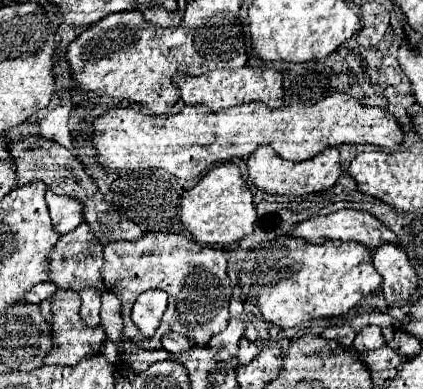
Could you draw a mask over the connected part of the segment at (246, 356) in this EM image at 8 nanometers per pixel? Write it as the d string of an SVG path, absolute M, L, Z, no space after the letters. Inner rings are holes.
M242 338L242 340L240 340L240 352L238 352L238 358L236 358L238 364L248 364L256 354L258 354L256 344L252 344L250 340Z

